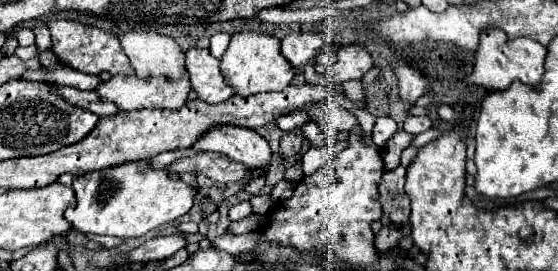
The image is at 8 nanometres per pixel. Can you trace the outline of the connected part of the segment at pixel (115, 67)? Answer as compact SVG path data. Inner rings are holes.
M50 20L48 28L52 35L52 52L65 66L92 75L99 75L104 70L110 74L134 74L134 70L130 68L128 56L122 52L120 40L114 34L108 34L94 26L84 26L72 20Z

